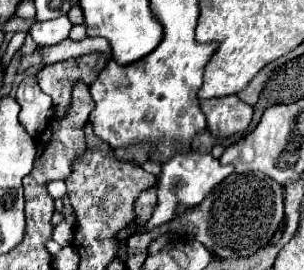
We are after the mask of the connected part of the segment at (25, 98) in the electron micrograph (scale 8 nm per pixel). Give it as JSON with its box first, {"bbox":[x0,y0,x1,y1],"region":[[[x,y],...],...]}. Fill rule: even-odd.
{"bbox":[16,75,54,135],"region":[[[26,75],[22,79],[22,83],[18,85],[18,91],[16,91],[16,99],[22,107],[20,123],[24,125],[24,129],[30,135],[42,133],[48,127],[48,123],[54,115],[54,109],[52,109],[50,95],[44,95],[44,91],[40,91],[40,87],[36,83],[36,75]]]}

